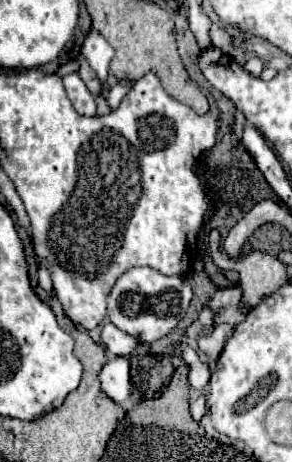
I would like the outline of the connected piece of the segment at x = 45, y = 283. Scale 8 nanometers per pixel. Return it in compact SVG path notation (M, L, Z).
M38 263L38 285L44 291L52 291L52 275L50 275L50 271L42 263Z

